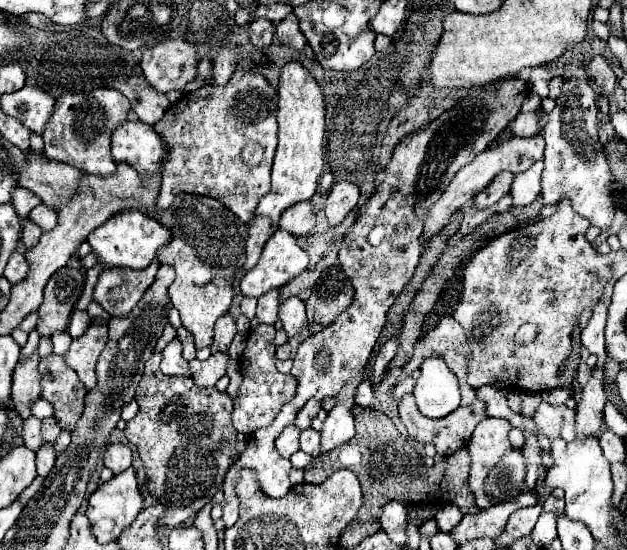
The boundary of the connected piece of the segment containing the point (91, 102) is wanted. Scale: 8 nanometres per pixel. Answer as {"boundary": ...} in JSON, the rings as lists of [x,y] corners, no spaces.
{"boundary":[[[98,88],[90,96],[84,94],[64,94],[56,102],[56,112],[46,124],[42,134],[44,154],[50,160],[58,160],[84,170],[86,174],[110,176],[116,172],[116,162],[110,156],[110,136],[114,128],[128,120],[130,102],[124,94],[114,88]]]}

